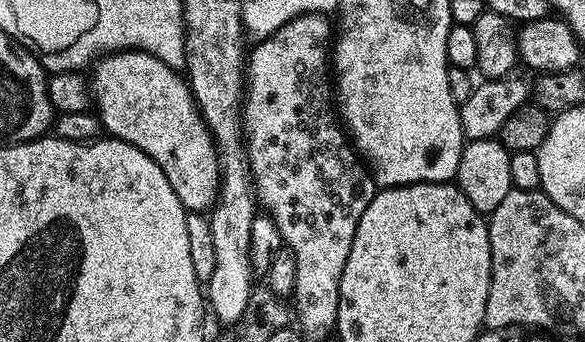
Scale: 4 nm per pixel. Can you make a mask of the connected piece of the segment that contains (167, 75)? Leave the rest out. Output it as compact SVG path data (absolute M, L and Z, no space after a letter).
M142 50L106 54L96 59L92 70L91 98L102 127L112 137L122 138L147 152L147 156L163 168L167 184L175 188L175 196L179 196L186 211L208 211L221 190L221 162L217 159L217 145L200 116L188 81L163 64L163 60Z

